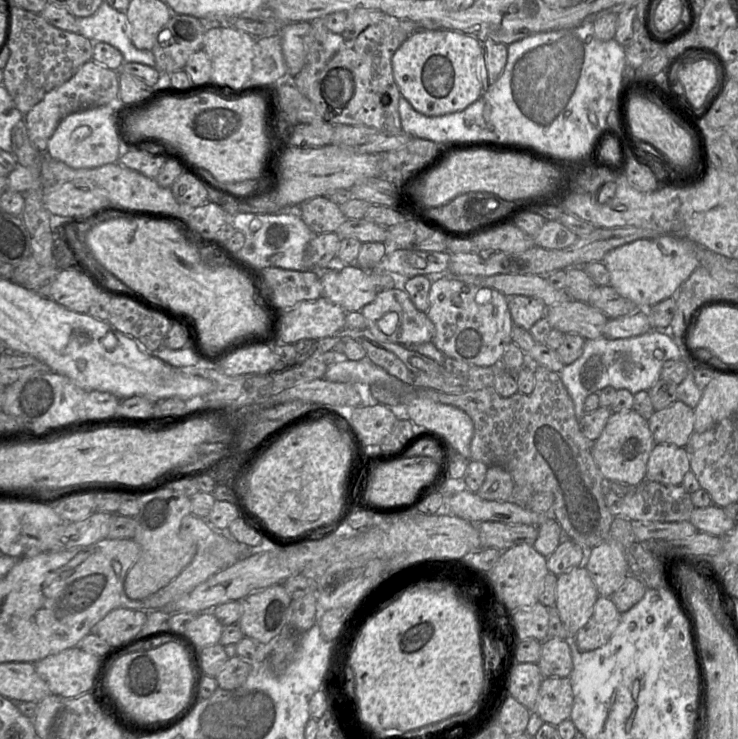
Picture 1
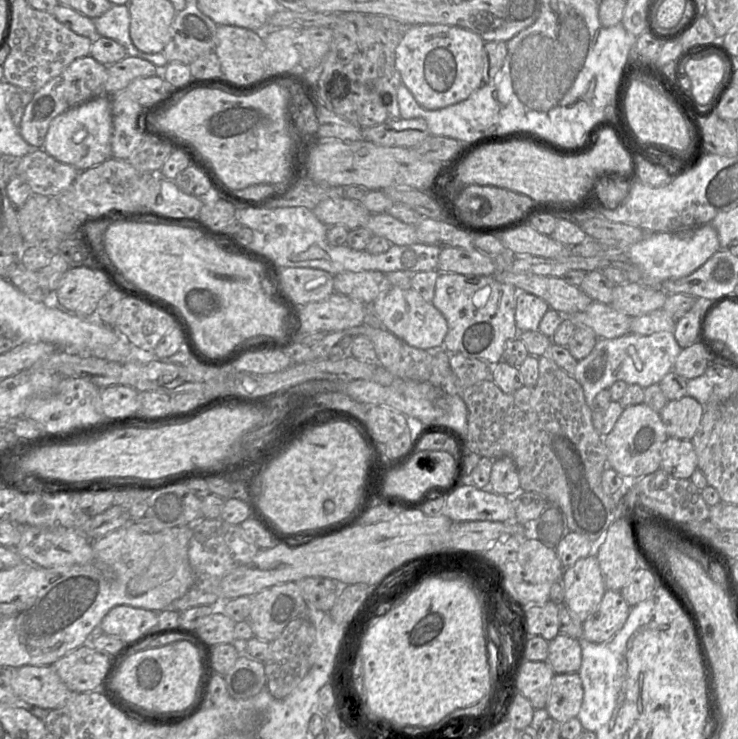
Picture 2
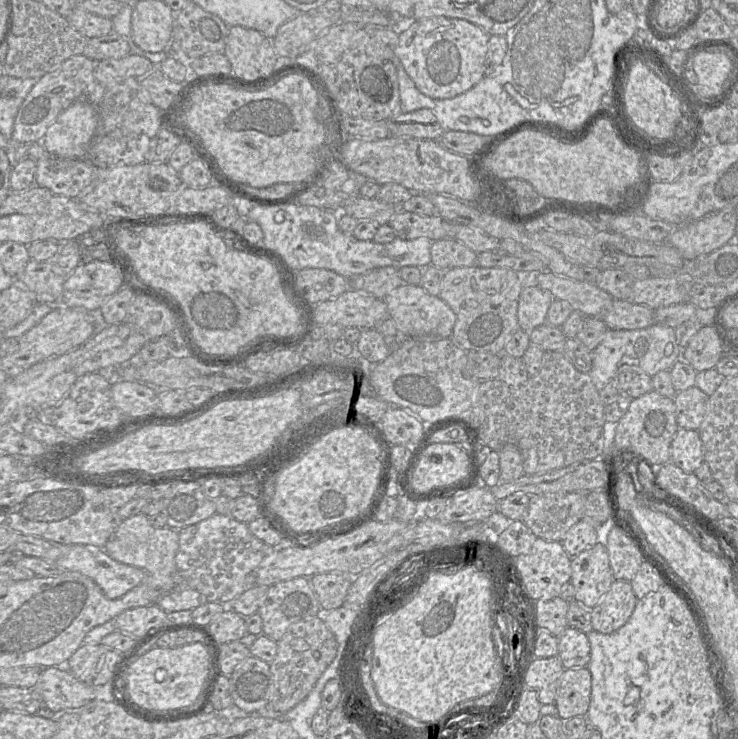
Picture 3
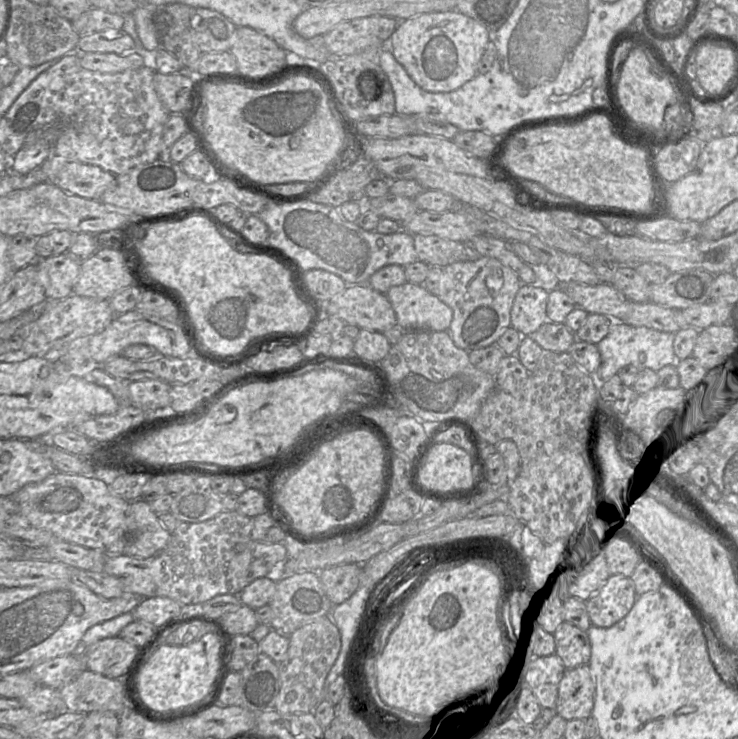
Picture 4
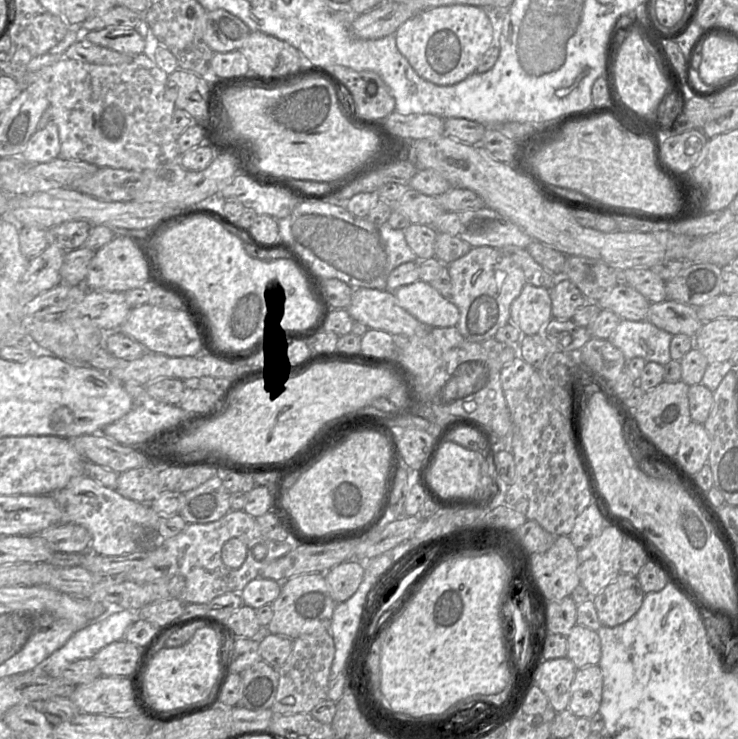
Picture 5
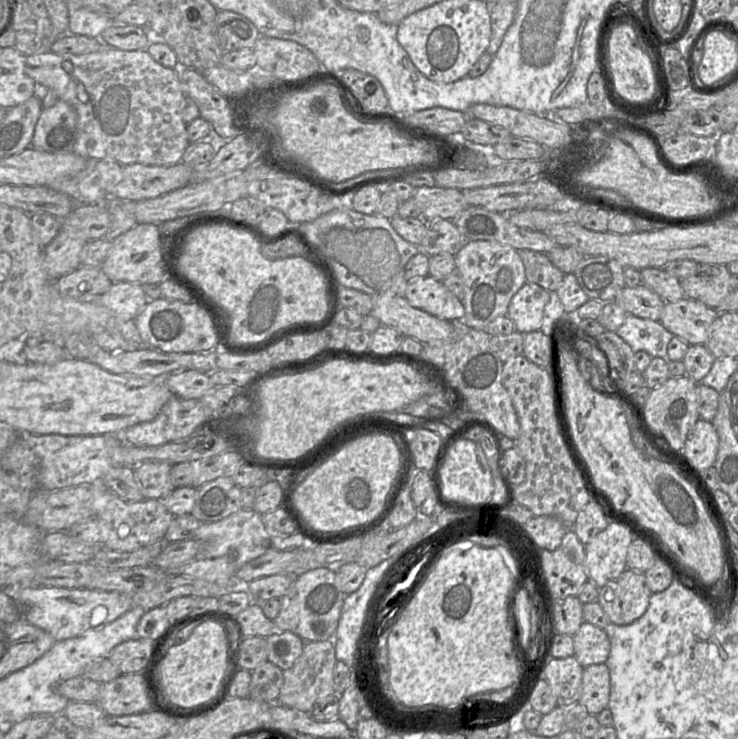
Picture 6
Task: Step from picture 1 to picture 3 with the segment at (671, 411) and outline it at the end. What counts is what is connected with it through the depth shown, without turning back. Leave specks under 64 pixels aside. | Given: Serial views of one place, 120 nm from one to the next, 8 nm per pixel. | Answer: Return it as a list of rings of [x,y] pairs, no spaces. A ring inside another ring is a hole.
[[[696,386],[676,393],[673,399],[680,429],[699,429],[706,415],[709,397]]]

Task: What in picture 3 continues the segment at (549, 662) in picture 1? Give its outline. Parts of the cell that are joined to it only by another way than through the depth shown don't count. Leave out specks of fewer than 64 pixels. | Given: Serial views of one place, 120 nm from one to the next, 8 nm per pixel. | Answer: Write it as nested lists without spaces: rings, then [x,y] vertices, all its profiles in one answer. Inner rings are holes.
[[[567,627],[558,637],[558,653],[565,669],[587,667],[590,661],[590,643],[587,634]]]

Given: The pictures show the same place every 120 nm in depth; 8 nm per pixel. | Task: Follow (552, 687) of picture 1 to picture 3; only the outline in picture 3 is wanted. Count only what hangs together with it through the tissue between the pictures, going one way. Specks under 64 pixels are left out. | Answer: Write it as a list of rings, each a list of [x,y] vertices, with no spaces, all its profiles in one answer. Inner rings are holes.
[[[587,667],[565,669],[558,682],[555,705],[558,716],[568,720],[586,716],[592,690],[591,673]]]

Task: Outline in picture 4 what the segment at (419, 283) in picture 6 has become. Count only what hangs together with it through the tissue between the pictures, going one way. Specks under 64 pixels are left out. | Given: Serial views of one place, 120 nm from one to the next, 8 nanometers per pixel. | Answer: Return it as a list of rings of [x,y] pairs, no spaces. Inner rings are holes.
[[[406,281],[391,287],[386,296],[404,330],[448,331],[452,309],[423,285]]]

